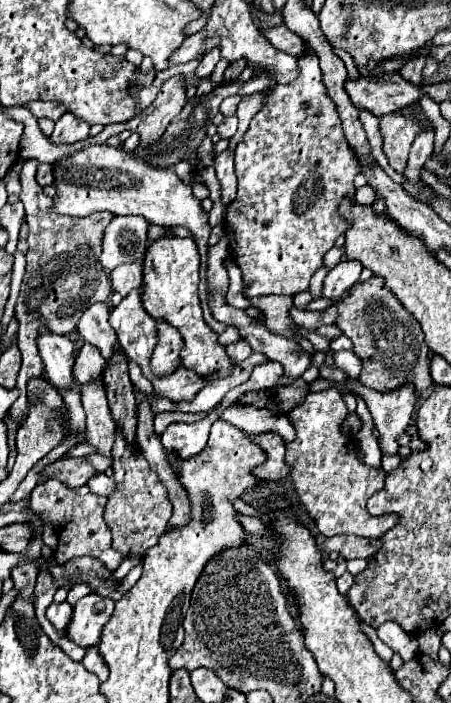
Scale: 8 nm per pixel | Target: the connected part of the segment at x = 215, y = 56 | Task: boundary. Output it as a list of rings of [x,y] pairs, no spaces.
[[[215,47],[213,51],[209,51],[203,59],[201,59],[201,63],[199,63],[199,67],[195,69],[195,77],[209,77],[211,73],[213,73],[213,69],[215,69],[215,65],[219,63],[219,59],[221,59],[221,53],[219,53],[219,47]]]

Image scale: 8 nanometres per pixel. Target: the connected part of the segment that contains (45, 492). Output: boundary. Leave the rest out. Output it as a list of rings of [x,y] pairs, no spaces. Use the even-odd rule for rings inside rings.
[[[50,479],[39,483],[30,494],[30,507],[33,513],[37,513],[43,521],[43,541],[47,547],[53,549],[55,563],[63,565],[71,561],[73,557],[89,555],[101,561],[109,571],[115,571],[123,555],[111,547],[111,531],[103,519],[103,507],[107,499],[95,495],[89,491],[87,485],[83,487],[67,487],[65,483],[59,483],[57,479]]]

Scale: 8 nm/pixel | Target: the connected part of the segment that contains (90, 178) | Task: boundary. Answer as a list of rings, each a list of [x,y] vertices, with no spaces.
[[[87,145],[81,151],[75,151],[67,157],[53,161],[53,173],[55,173],[53,187],[57,189],[53,211],[57,211],[57,213],[87,217],[97,211],[109,211],[113,215],[143,215],[153,225],[163,225],[163,227],[183,225],[183,227],[187,227],[199,245],[202,264],[200,264],[198,292],[203,317],[215,333],[223,333],[227,329],[223,323],[213,319],[208,306],[207,241],[211,235],[211,227],[207,225],[207,213],[201,209],[201,201],[193,197],[191,187],[185,185],[173,169],[169,169],[169,167],[155,169],[151,165],[145,165],[141,159],[137,159],[131,151],[125,151],[123,147]]]

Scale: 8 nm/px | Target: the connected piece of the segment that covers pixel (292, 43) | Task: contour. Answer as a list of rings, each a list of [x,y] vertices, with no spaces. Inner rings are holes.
[[[281,23],[279,27],[271,27],[271,31],[265,31],[265,37],[273,43],[273,47],[289,53],[289,55],[301,55],[307,51],[303,39],[299,39],[299,35],[295,35],[293,31],[287,31],[285,23]]]

